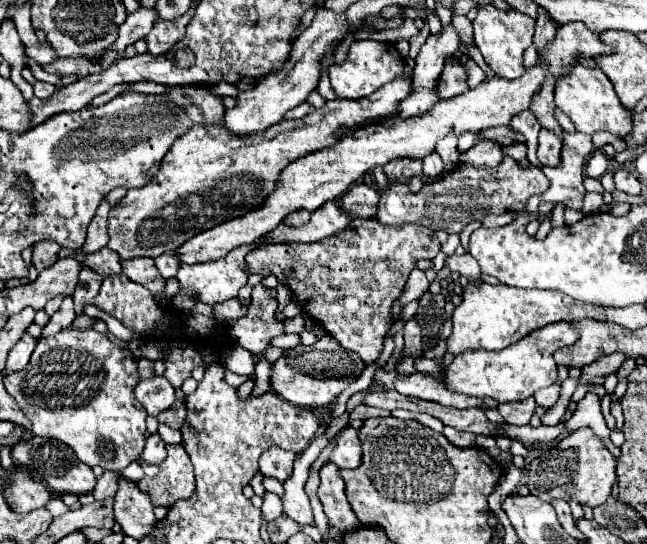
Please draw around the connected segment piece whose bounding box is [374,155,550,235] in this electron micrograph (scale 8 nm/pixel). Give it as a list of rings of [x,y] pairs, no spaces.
[[[504,155],[498,167],[472,167],[458,163],[444,179],[424,183],[418,193],[412,193],[406,181],[388,181],[374,217],[384,225],[418,223],[432,231],[444,229],[448,235],[460,235],[468,223],[482,221],[486,215],[508,213],[514,205],[524,205],[532,195],[542,195],[548,185],[550,183],[539,167],[520,167],[518,161],[508,155]]]

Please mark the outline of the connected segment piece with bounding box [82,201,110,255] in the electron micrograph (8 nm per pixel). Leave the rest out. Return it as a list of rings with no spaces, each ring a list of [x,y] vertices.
[[[106,201],[100,203],[94,219],[90,221],[90,227],[88,227],[88,235],[86,235],[86,241],[82,245],[82,255],[86,253],[94,253],[102,247],[106,247],[108,243],[108,231],[106,231],[106,219],[108,219],[108,211],[110,211],[110,205]]]

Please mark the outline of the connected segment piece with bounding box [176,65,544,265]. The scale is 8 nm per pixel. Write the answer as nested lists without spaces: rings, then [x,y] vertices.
[[[534,65],[530,71],[526,71],[518,79],[502,79],[502,77],[490,77],[482,81],[478,87],[468,89],[466,93],[440,101],[432,107],[430,113],[412,117],[412,119],[392,119],[386,123],[366,125],[356,129],[352,135],[338,139],[330,149],[320,149],[318,153],[308,153],[306,157],[300,157],[298,161],[292,161],[278,179],[278,185],[270,197],[266,197],[264,205],[258,209],[252,209],[250,213],[244,213],[242,217],[234,217],[234,221],[226,221],[224,225],[216,225],[214,229],[202,231],[184,245],[176,249],[182,263],[204,263],[224,257],[228,251],[250,245],[256,239],[270,233],[270,229],[276,229],[282,219],[298,209],[316,211],[326,201],[342,197],[350,189],[350,185],[360,179],[366,171],[370,171],[374,165],[384,165],[396,157],[412,157],[412,159],[424,159],[428,153],[436,149],[436,141],[442,139],[450,129],[456,131],[456,135],[464,131],[478,133],[480,129],[494,127],[494,125],[508,125],[514,115],[530,107],[532,95],[540,89],[544,81],[544,73],[538,65]]]

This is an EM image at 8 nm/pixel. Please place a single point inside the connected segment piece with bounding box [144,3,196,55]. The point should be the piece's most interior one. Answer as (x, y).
(165, 33)

